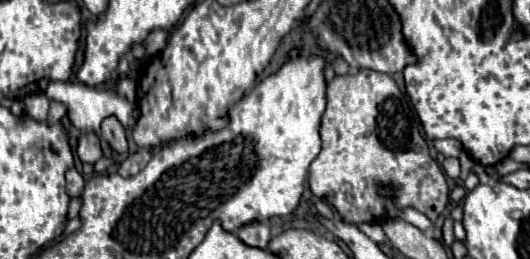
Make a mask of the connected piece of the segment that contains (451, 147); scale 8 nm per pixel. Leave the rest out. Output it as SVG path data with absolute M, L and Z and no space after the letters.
M435 139L433 145L445 157L459 157L459 153L463 151L463 145L457 139Z

